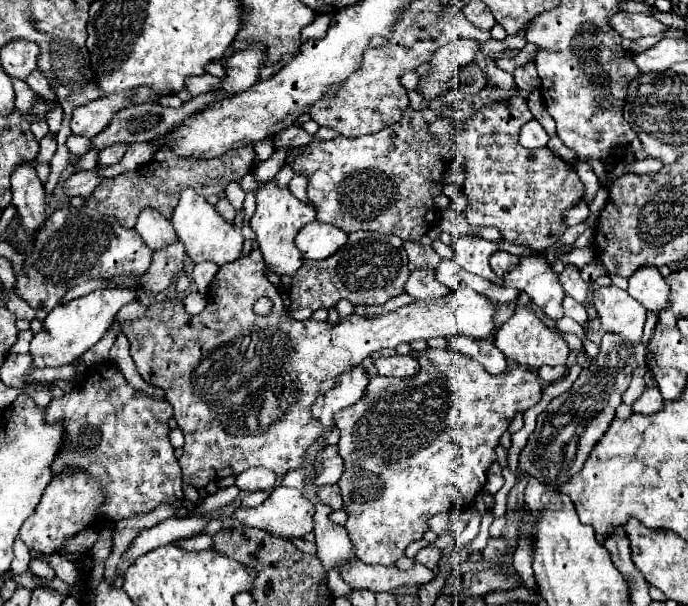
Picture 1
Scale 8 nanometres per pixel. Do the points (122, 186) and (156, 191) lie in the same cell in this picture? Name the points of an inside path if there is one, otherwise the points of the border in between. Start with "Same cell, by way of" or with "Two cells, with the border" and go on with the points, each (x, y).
Same cell, by way of (150, 189)

